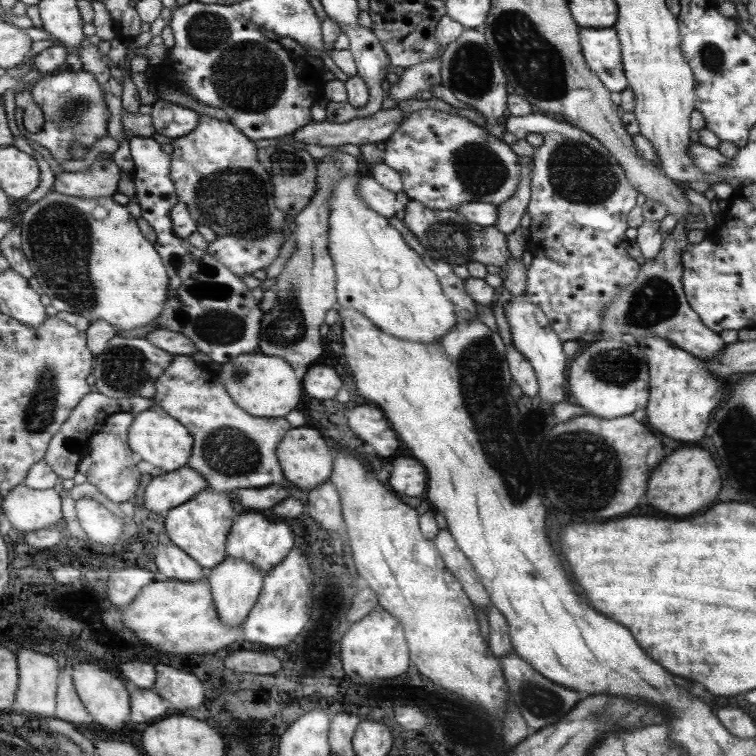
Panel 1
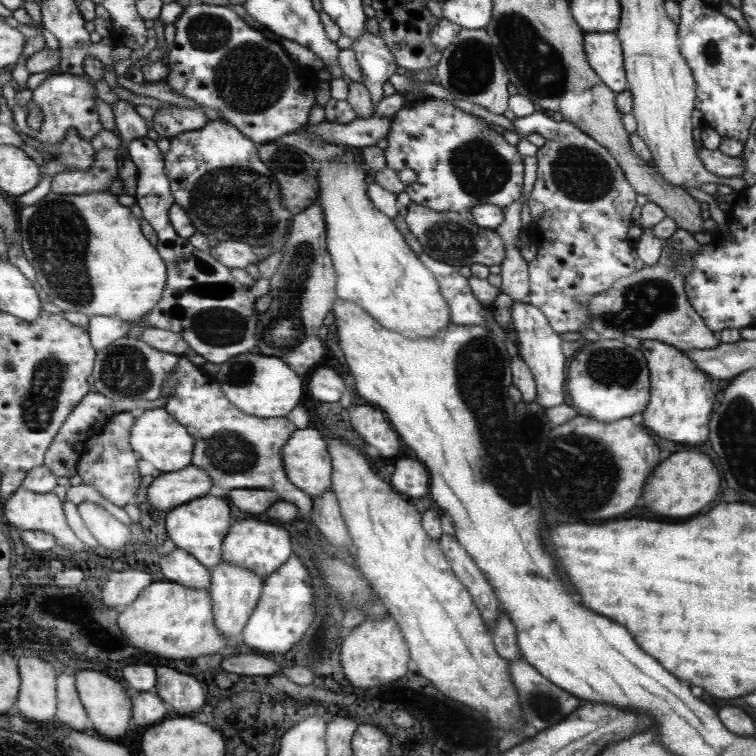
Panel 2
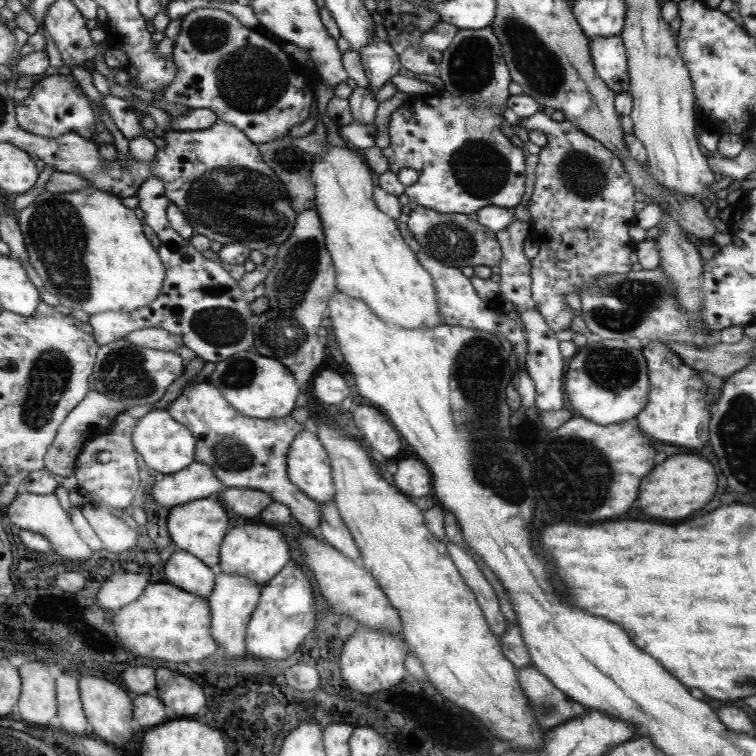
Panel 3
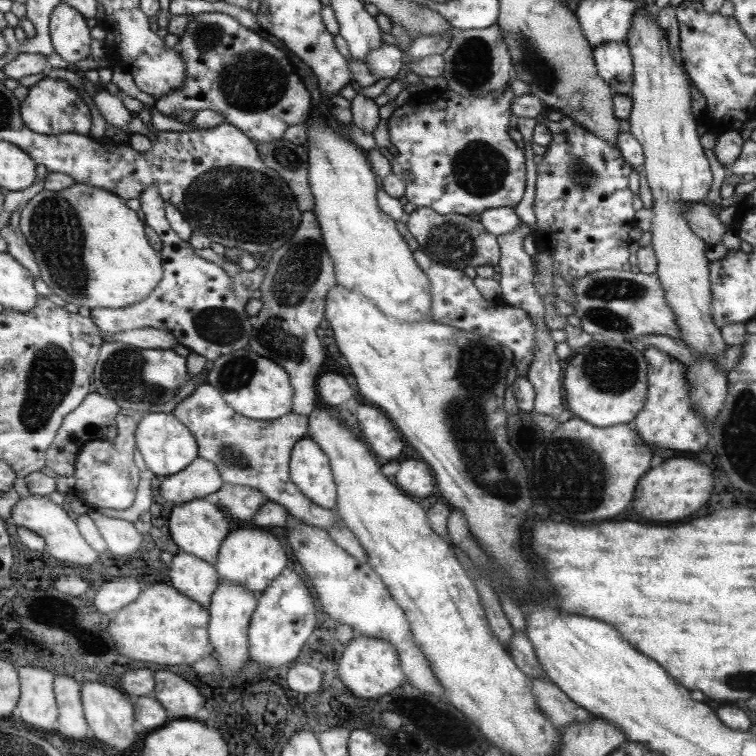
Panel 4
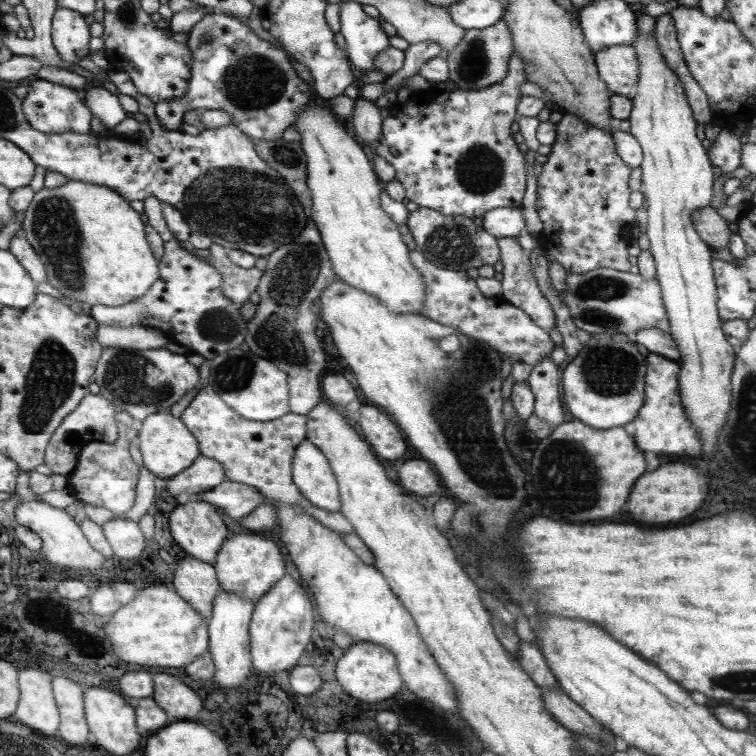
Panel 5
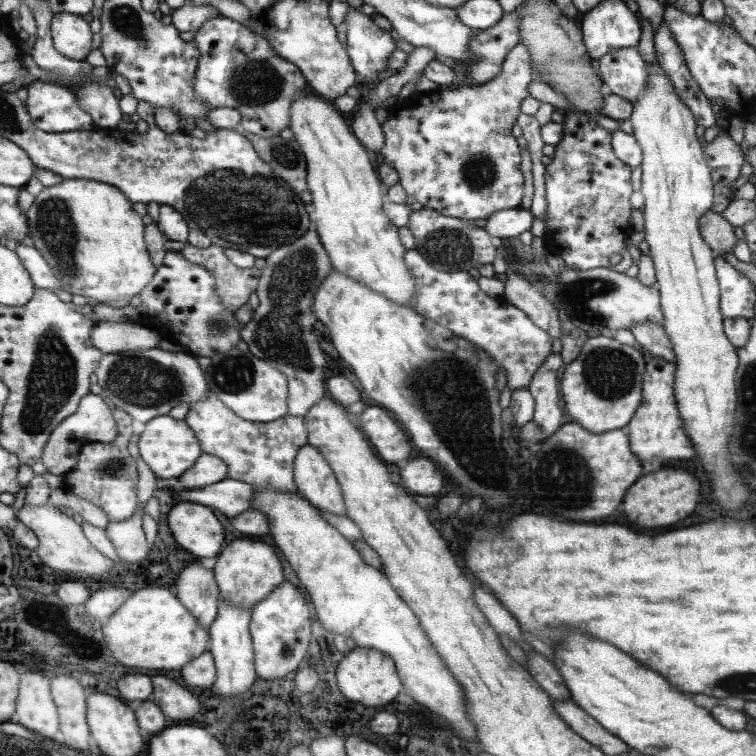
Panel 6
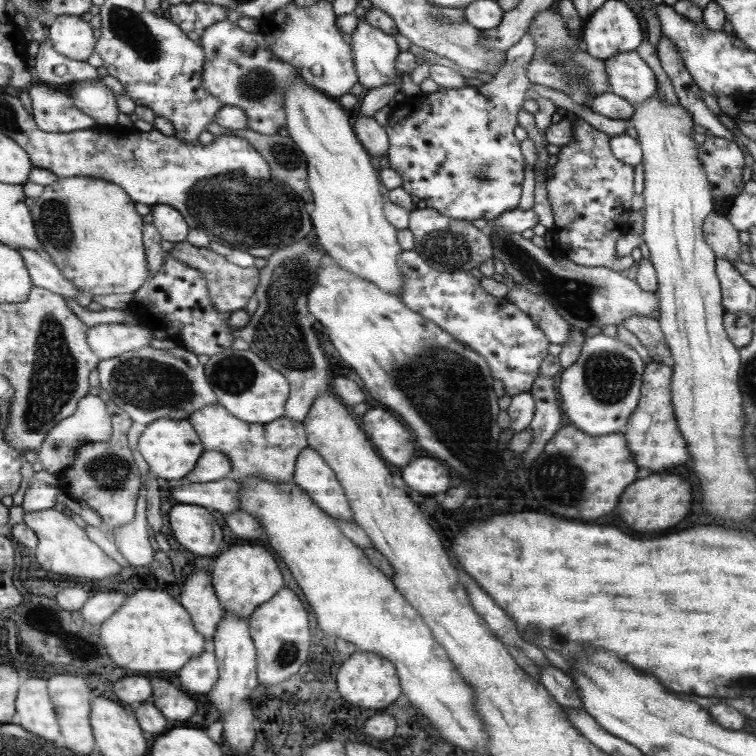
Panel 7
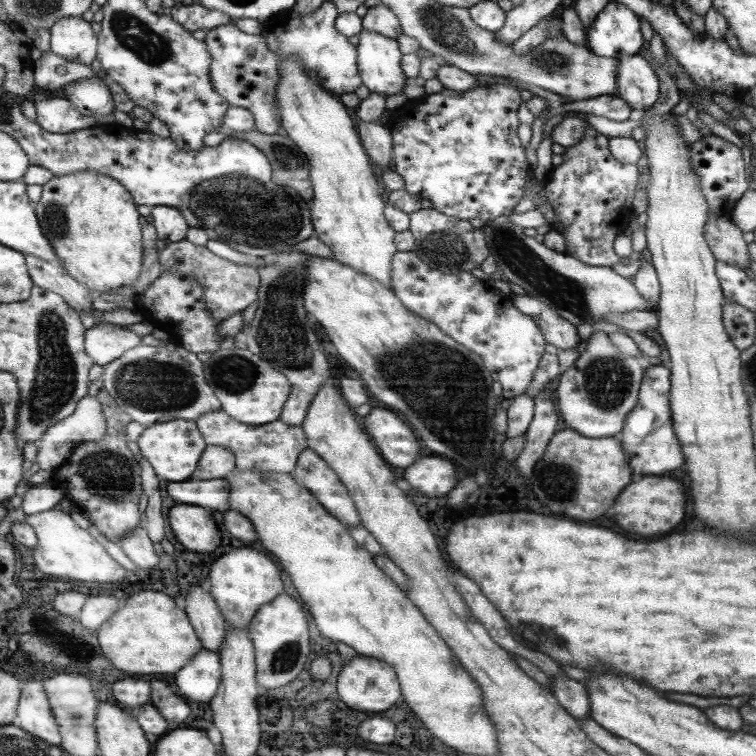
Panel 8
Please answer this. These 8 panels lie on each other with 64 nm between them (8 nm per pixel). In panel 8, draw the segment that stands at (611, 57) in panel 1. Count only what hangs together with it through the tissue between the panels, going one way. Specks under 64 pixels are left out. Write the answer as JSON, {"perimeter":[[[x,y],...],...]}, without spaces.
{"perimeter":[[[625,55],[615,66],[615,93],[633,110],[650,108],[659,98],[659,82],[641,55]]]}

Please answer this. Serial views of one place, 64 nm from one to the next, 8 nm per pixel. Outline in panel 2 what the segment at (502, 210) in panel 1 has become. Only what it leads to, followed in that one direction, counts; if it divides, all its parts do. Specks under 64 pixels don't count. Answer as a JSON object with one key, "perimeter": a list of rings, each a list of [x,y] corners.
{"perimeter":[[[518,199],[501,209],[503,222],[495,230],[505,240],[505,259],[500,265],[501,284],[498,290],[509,296],[510,302],[523,303],[528,292],[528,263],[521,257],[519,248],[515,247],[517,236],[526,230],[519,219],[521,200]]]}

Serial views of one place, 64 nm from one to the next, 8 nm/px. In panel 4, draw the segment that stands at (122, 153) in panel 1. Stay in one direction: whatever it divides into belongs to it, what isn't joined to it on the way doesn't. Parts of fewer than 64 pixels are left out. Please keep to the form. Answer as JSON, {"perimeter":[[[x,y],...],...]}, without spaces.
{"perimeter":[[[101,88],[92,96],[93,106],[97,112],[103,116],[106,126],[118,127],[129,137],[129,132],[125,130],[125,125],[134,116],[121,102],[121,95],[110,94],[105,88]]]}

